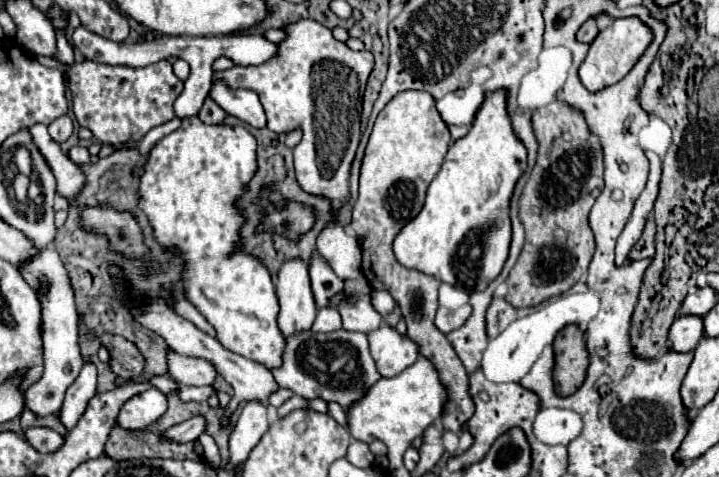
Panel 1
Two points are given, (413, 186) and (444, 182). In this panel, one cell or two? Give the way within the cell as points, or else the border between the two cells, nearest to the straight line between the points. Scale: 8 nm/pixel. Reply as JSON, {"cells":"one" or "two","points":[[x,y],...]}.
{"cells":"two","points":[[405,225],[416,218],[424,207],[428,186],[440,171],[451,144]]}

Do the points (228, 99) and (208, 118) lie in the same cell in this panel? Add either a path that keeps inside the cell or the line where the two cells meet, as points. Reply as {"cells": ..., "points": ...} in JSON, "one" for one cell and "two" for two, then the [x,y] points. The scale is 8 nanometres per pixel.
{"cells":"two","points":[[209,95],[216,101],[216,104],[218,104],[220,108],[224,109],[224,112],[226,112],[226,114],[228,115]]}

